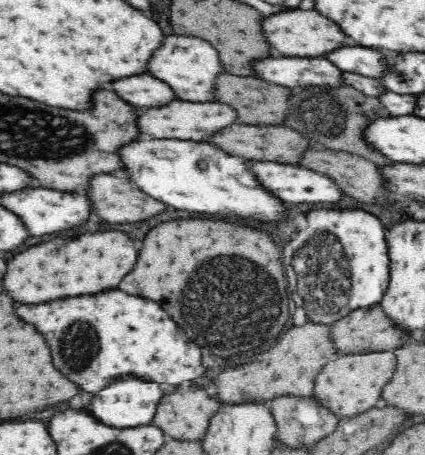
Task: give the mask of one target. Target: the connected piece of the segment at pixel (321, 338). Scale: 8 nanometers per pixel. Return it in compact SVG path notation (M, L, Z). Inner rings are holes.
M310 322L288 330L284 336L278 338L276 346L270 352L260 354L258 360L252 360L250 366L226 370L218 374L214 380L216 384L216 398L221 405L244 404L246 402L268 402L278 396L310 396L314 388L314 376L320 368L328 362L330 356L335 356L334 348L330 348L330 340L326 340L326 326Z

